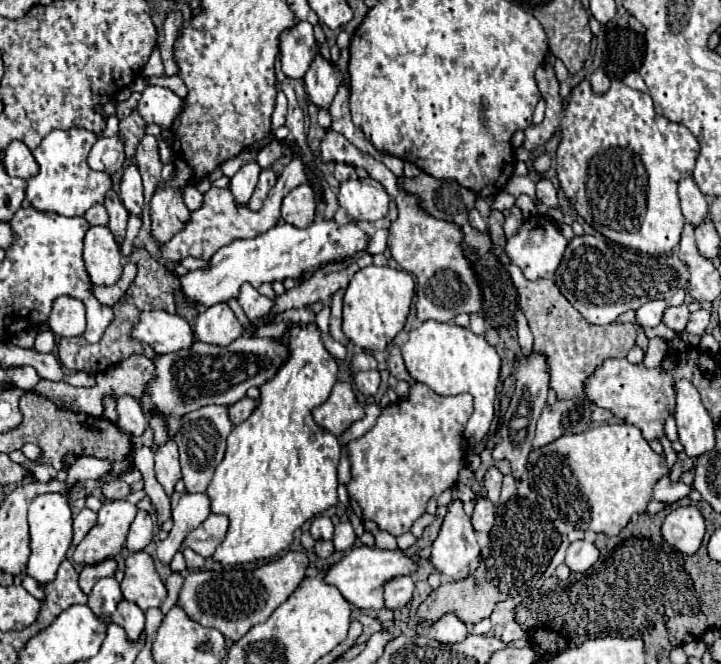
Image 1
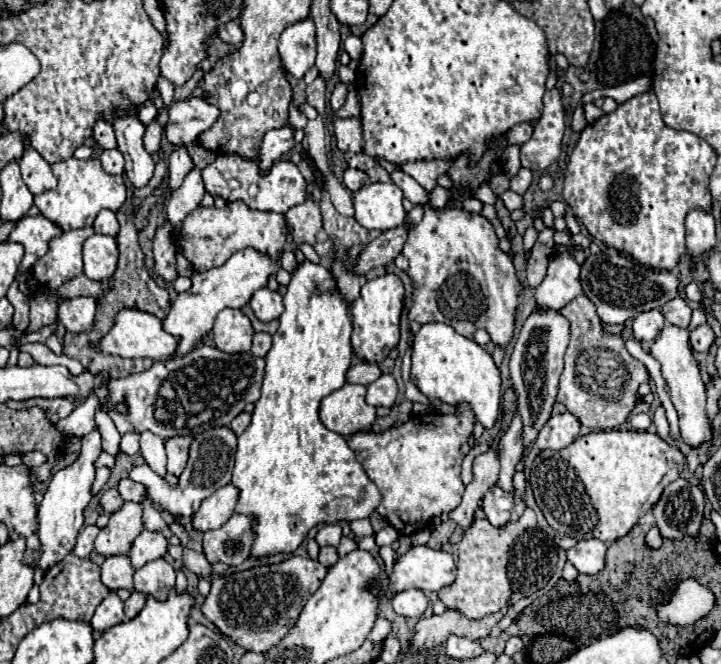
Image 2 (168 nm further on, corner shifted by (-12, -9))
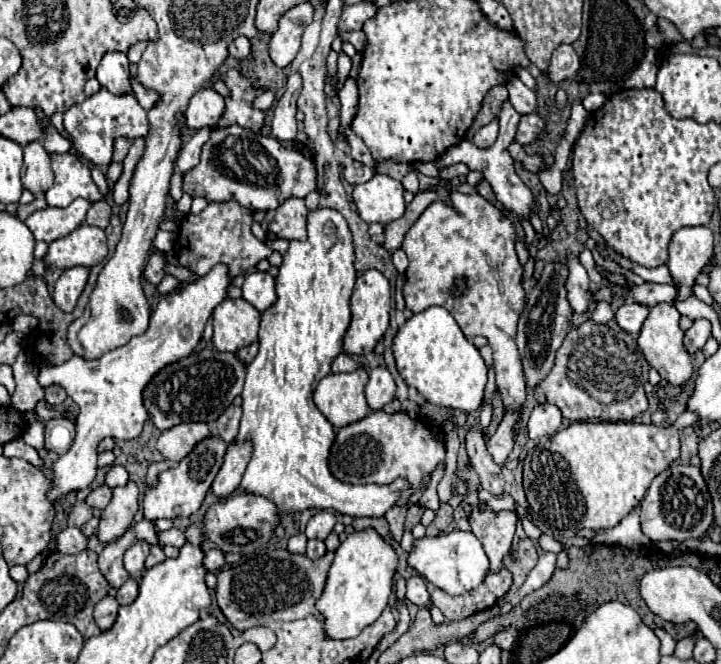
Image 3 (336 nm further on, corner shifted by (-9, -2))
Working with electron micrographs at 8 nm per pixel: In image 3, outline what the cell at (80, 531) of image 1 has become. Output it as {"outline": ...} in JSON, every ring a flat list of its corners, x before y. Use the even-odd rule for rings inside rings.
{"outline":[[65,528,57,534,57,548,63,554,77,554,87,548,87,538,79,528]]}

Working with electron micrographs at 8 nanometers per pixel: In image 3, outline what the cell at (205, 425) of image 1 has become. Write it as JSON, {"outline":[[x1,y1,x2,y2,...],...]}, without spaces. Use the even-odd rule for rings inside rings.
{"outline":[[209,436,203,442,195,446,195,450,185,456,177,466,165,470,159,474,159,484,155,488,147,488,143,498,143,510,147,520,159,520,159,518,177,518,177,516,191,516,199,510,207,490,211,488,213,478,217,476,223,456,225,456,227,442,223,442,219,436]]}

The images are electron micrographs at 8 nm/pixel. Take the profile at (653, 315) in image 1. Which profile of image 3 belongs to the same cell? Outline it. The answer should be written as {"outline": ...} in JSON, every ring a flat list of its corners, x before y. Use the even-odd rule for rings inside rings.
{"outline":[[629,302,629,304,623,304,617,308,615,312,615,322,629,334,639,334,641,330,641,324,643,320,647,318,649,314,649,308,645,308,643,304,637,304,637,302]]}

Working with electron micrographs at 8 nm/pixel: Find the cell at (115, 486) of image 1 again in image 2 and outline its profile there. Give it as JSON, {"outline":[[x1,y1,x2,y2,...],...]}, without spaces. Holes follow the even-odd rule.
{"outline":[[108,489,108,491,102,495,100,505,104,507,106,513,114,513,114,511,118,511,118,509,124,505,124,499,120,497,118,489]]}

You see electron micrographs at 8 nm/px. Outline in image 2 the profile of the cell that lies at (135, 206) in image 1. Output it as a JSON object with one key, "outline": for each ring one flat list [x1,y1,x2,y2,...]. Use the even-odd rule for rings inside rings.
{"outline":[[118,117,114,121,114,133,118,141,118,149,122,151,126,165,124,173,128,181,136,187,142,189,148,185,148,181,154,175,154,161,150,153,142,147,142,135,144,135,144,125,134,117]]}

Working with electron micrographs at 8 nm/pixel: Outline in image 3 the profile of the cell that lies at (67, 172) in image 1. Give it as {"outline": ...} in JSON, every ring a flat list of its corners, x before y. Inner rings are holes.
{"outline":[[53,154,51,168,55,174,55,184,45,192,49,206,67,208,75,198,87,198,91,202,103,200,95,182,91,180,89,166,77,154]]}

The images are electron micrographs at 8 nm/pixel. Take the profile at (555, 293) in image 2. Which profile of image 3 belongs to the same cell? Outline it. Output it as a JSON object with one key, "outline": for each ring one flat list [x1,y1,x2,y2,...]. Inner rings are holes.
{"outline":[[571,256,567,260,567,266,569,266,569,278,567,278,569,302,577,314,583,314,593,302,593,294,589,290,589,276,587,276,587,270,577,260,577,256]]}

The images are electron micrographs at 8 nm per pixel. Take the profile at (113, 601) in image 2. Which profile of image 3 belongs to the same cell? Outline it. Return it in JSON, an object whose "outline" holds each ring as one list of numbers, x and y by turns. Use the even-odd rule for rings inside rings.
{"outline":[[105,596,105,598,95,606,95,622,97,622,97,626,99,626,103,632,109,630,109,628,115,624,115,620,117,620,117,610,119,610,119,604,117,604,117,600,111,598,111,596]]}

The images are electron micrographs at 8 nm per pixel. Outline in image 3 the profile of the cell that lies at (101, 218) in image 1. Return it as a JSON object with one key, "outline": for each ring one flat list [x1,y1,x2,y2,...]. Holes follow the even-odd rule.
{"outline":[[99,200,89,208,85,222,91,226,97,226,97,228,107,228,109,218,111,218,111,206,105,200]]}

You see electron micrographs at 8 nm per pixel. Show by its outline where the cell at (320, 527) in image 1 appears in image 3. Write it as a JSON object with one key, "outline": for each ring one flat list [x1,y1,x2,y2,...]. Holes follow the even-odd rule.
{"outline":[[321,510,321,512,317,512,317,514,307,522,305,534,307,534,307,538,319,538,319,540,325,540,325,538,331,534,335,522,337,522,337,518,335,518,333,512]]}

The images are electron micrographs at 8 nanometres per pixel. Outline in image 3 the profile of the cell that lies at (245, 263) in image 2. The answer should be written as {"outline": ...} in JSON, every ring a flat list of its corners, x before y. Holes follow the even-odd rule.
{"outline":[[217,264,207,276,199,278,195,284,185,284,181,292,169,294,159,300,155,312,151,314,151,322,145,334,135,336,129,344,103,354,99,360,85,360,81,356,73,356,71,360,55,366,55,364,41,364,39,372,35,366,35,376,41,386,61,384,67,394,79,406,79,420,77,436,73,446,65,456,61,456,53,464,53,488,47,494,51,500,63,498,71,490,87,488,95,474,97,474,97,444,103,438,111,437,115,440,130,440,141,434,141,428,149,416,143,404,143,390,147,388,149,380,167,364,183,360,193,352,199,344,205,324,213,312,213,308,225,300,227,286,229,286,227,268]]}

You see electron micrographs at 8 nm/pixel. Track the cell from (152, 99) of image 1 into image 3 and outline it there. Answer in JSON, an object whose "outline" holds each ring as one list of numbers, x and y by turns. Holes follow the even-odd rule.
{"outline":[[213,88,199,90,191,96,189,106,185,110,185,124,187,128,211,128,217,124,225,110,225,100]]}

